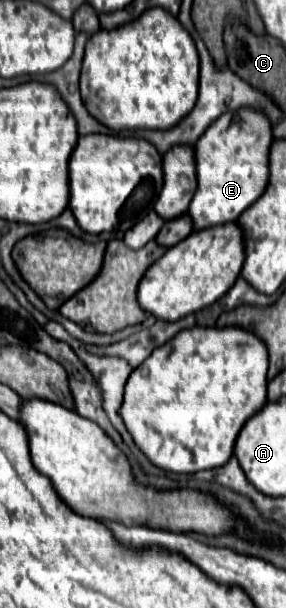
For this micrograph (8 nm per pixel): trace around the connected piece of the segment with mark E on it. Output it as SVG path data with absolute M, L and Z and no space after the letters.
M252 107L222 113L216 123L202 133L202 139L198 139L194 145L198 163L198 189L188 207L188 215L194 219L194 229L206 229L226 221L236 221L240 213L262 195L270 175L270 145L270 119Z

